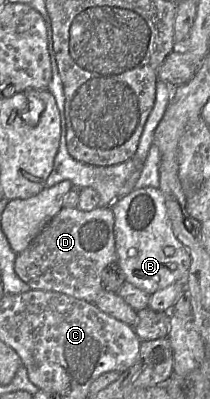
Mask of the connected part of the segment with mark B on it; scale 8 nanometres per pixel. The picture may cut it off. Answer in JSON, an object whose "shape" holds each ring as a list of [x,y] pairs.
{"shape":[[[159,188],[134,189],[112,203],[118,265],[126,282],[152,295],[175,282],[184,282],[190,268],[188,249],[175,237],[165,199]]]}

